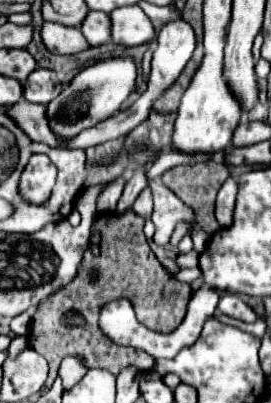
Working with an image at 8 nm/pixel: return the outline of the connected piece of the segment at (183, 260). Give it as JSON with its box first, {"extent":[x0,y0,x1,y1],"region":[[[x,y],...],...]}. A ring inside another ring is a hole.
{"extent":[177,250,199,269],"region":[[[195,250],[189,253],[180,254],[177,258],[177,264],[180,269],[193,268],[198,265],[199,254]]]}

